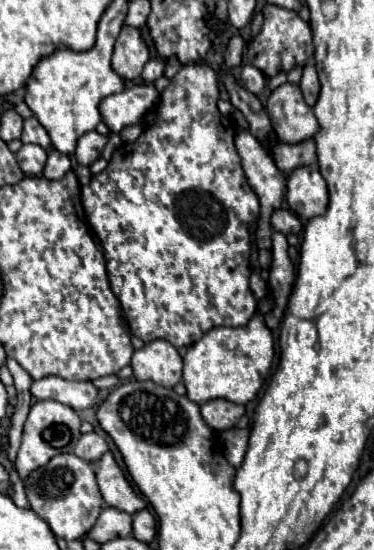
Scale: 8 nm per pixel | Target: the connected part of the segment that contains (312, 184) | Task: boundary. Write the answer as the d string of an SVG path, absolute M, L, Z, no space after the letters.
M314 166L294 168L288 176L286 200L290 210L304 220L324 214L328 208L326 180Z

